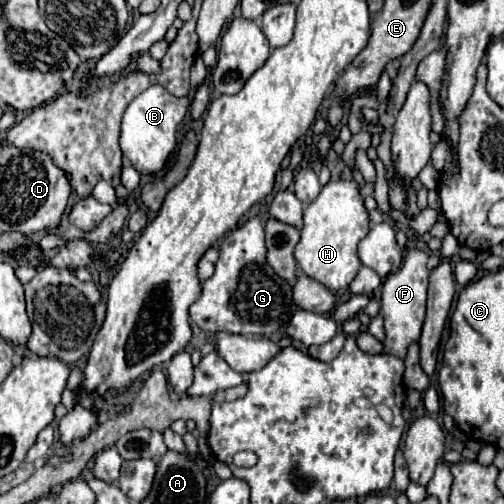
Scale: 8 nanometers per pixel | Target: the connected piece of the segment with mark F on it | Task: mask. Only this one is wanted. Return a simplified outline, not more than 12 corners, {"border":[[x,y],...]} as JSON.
{"border":[[409,250],[381,292],[383,352],[419,340],[427,302],[427,252]]}

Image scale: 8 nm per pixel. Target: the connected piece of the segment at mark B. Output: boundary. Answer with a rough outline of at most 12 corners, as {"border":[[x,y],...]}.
{"border":[[155,84],[125,110],[123,156],[157,174],[189,98]]}

